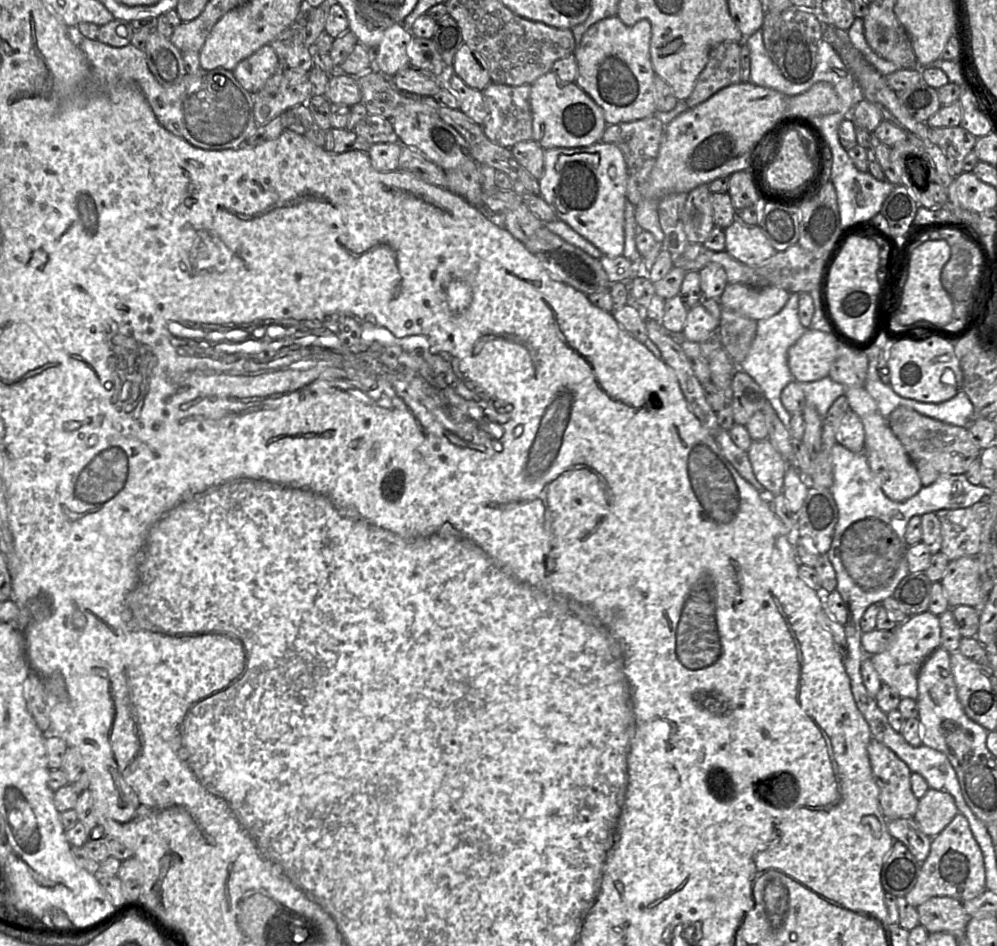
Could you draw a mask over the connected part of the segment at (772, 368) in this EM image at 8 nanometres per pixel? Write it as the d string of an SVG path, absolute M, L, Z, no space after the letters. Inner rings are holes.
M791 293L787 303L779 312L773 316L757 321L756 335L751 344L749 353L745 360L737 366L738 369L750 375L761 387L766 399L787 428L790 423L791 414L785 409L781 402L781 392L788 383L794 380L788 366L788 350L806 329L799 320L798 299L799 293Z

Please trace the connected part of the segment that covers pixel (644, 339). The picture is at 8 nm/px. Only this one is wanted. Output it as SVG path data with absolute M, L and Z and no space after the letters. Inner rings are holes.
M628 304L620 309L614 309L611 314L627 333L641 344L644 344L657 359L662 359L659 349L648 337L645 321L647 318L643 310Z

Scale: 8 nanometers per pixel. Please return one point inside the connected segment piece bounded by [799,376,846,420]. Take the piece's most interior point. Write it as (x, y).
(821, 394)

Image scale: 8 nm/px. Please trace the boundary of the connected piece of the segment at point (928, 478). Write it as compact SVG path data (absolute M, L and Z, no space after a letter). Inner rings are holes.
M906 406L893 410L887 421L917 468L923 486L934 483L941 475L965 474L973 462L979 460L981 449L968 427L936 420Z

